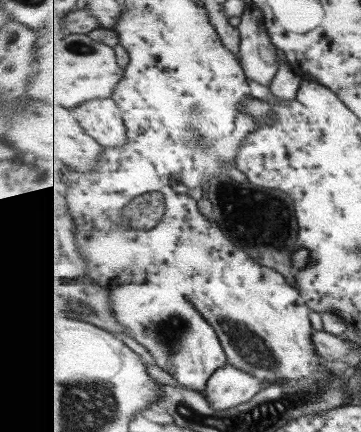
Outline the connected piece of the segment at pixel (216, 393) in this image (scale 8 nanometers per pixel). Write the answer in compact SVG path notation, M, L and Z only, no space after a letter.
M227 364L214 372L204 395L212 407L222 411L249 402L261 392L261 386L260 378Z

